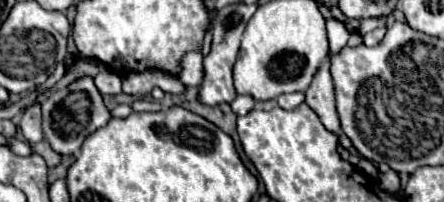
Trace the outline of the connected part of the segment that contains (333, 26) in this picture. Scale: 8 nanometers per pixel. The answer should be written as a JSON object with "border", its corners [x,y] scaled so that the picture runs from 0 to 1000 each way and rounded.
{"border":[[[739,99],[734,109],[734,139],[739,139],[739,198],[743,198],[743,257],[748,267],[757,267],[766,238],[775,238],[779,228],[779,208],[784,208],[784,149],[775,139],[775,119],[770,109],[761,109],[761,99]]]}

